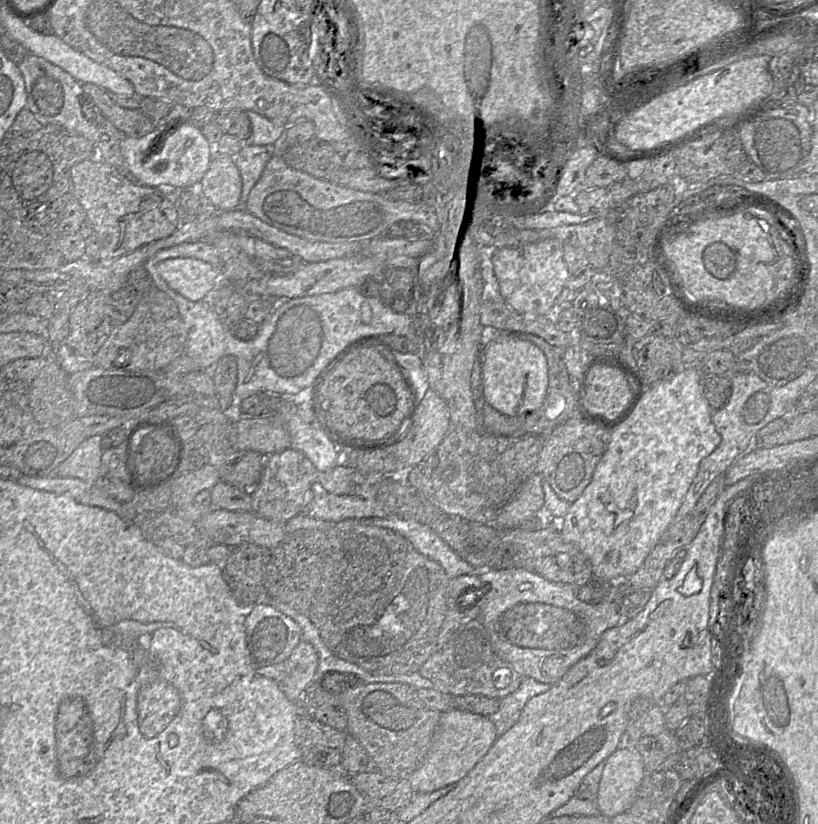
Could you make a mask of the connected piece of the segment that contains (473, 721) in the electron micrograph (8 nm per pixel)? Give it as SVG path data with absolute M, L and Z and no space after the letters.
M457 708L441 713L428 754L409 777L414 794L430 793L448 785L456 785L487 754L497 738L496 727L486 716Z

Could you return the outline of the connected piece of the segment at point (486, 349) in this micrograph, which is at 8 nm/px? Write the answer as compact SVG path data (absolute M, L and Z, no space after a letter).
M507 334L486 343L481 352L484 399L508 416L527 415L544 402L548 388L548 363L543 351L519 334Z

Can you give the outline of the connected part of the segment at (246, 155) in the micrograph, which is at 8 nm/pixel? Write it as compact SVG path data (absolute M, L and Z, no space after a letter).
M245 145L234 157L242 182L241 206L245 209L248 195L259 180L272 156L272 146Z

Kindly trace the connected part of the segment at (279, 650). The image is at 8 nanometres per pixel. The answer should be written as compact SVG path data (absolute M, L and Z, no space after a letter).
M264 603L256 604L247 610L245 629L251 657L254 664L258 664L258 666L286 661L299 642L302 641L299 625L289 616Z

